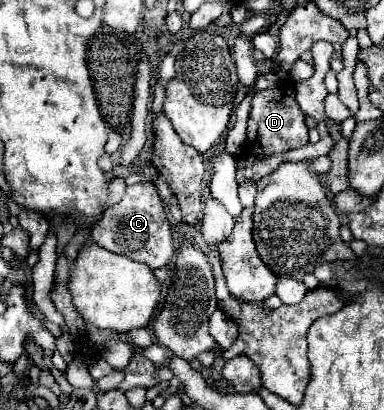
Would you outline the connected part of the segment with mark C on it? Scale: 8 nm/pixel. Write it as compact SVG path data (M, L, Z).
M137 183L127 187L125 197L117 205L105 209L101 221L91 229L91 237L99 247L105 247L107 251L125 255L133 261L141 261L149 265L149 269L157 269L167 265L175 255L171 231L173 227L165 219L165 211L155 185Z

